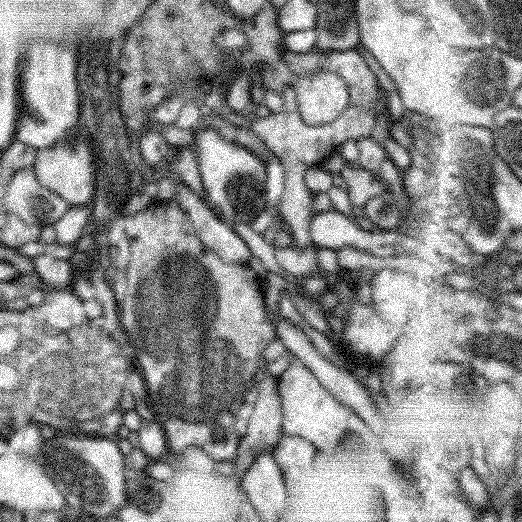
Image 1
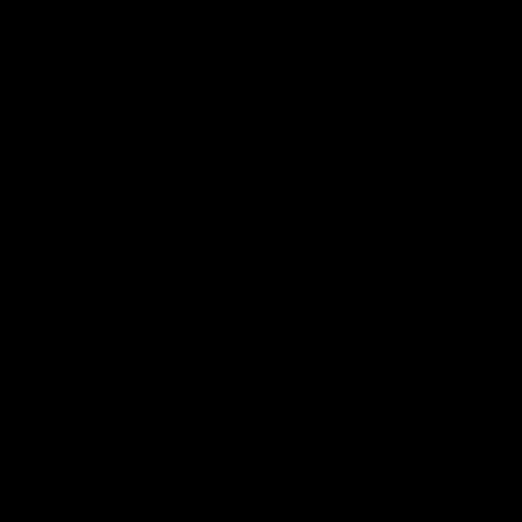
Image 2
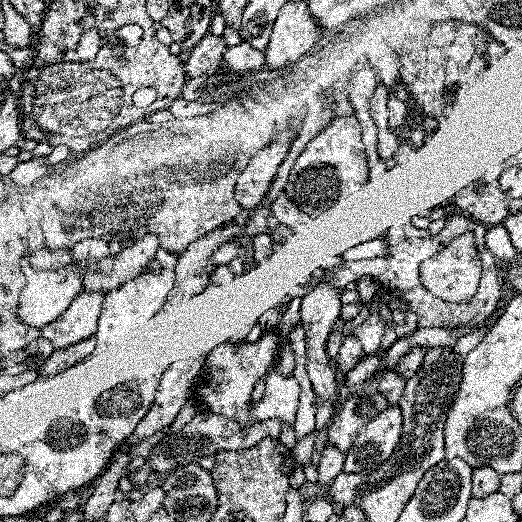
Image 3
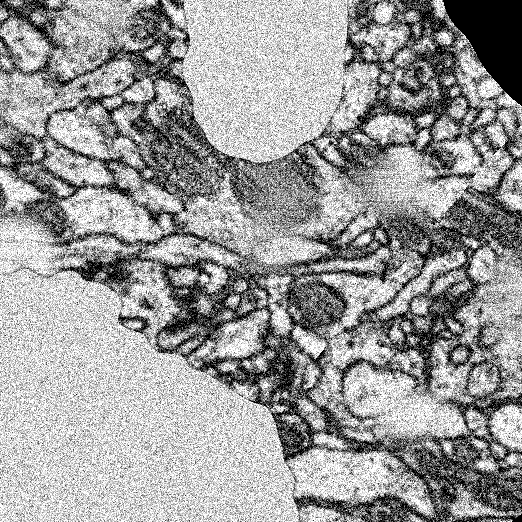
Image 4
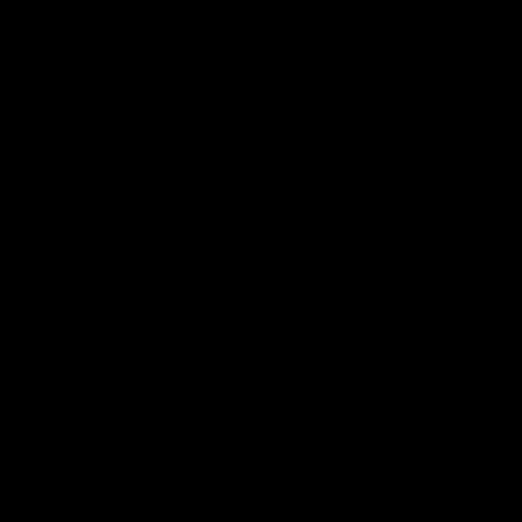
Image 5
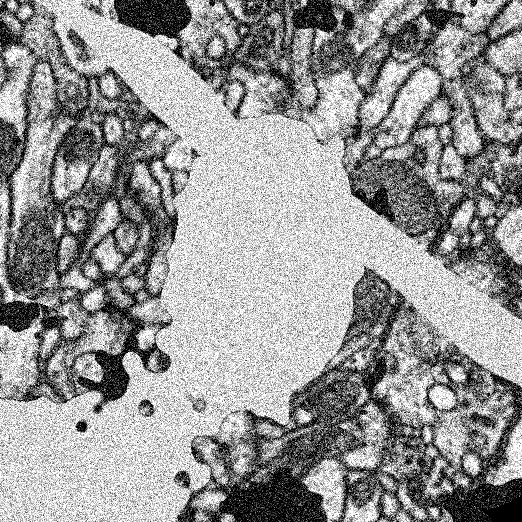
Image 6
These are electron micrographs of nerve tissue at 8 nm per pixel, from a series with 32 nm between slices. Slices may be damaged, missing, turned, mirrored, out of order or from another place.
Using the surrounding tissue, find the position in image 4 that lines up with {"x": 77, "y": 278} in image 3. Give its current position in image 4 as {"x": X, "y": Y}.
{"x": 106, "y": 151}

